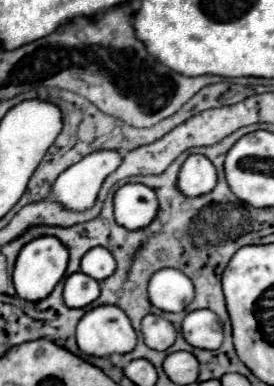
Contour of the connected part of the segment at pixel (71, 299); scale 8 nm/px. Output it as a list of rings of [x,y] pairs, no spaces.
[[[78,271],[66,279],[64,303],[68,307],[86,307],[92,301],[96,301],[98,295],[100,295],[100,287],[92,277]]]

